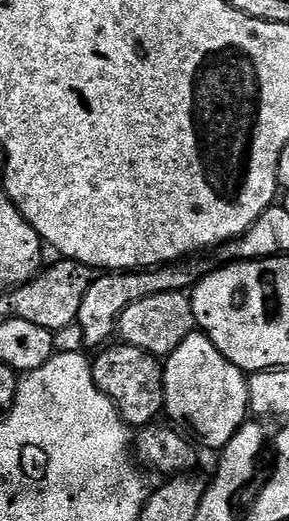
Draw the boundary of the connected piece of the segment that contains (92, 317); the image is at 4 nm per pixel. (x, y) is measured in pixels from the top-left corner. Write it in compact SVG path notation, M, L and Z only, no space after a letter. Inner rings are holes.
M185 261L180 265L166 265L156 269L139 271L119 271L101 273L90 282L87 293L83 293L83 305L79 305L79 317L76 324L82 329L82 337L86 348L108 344L114 338L117 318L127 305L145 295L167 293L168 291L185 291L194 286L199 271L192 267L192 262ZM182 266L182 267L181 267ZM98 278L98 279L97 279Z

